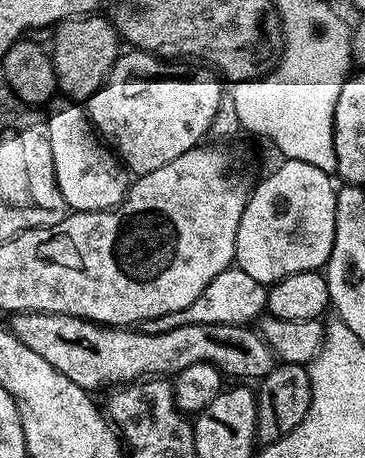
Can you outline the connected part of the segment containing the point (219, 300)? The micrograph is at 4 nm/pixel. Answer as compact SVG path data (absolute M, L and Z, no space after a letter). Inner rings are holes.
M238 267L227 268L218 274L214 281L202 290L202 294L194 302L180 311L158 315L156 318L144 318L134 328L142 334L164 334L182 325L196 324L243 324L247 325L259 319L265 313L268 305L268 288L256 278Z

